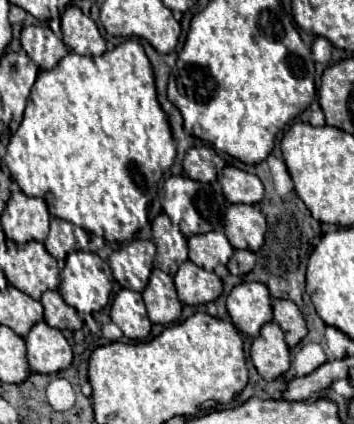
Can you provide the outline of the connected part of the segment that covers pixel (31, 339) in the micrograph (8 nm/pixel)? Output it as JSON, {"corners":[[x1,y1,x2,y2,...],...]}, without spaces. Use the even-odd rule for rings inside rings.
{"corners":[[37,322,25,336,27,360,33,372,53,374,65,370,73,360,73,350,61,330,45,322]]}

